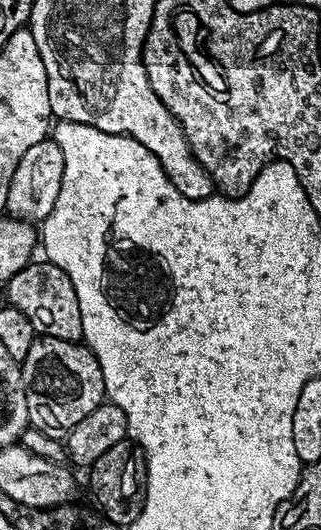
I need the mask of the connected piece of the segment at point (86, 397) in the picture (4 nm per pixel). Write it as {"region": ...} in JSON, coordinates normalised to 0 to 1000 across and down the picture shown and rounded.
{"region":[[[128,632],[84,664],[72,687],[72,706],[78,709],[90,794],[118,813],[209,817],[224,806],[246,802],[246,794],[259,794],[259,787],[271,787],[271,779],[296,779],[296,772],[330,751],[321,696],[308,696],[308,681],[287,658],[252,643],[224,647],[221,643],[196,643],[184,636]]]}

